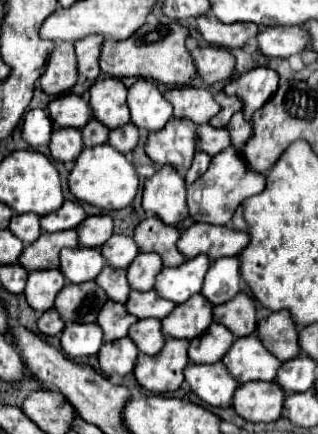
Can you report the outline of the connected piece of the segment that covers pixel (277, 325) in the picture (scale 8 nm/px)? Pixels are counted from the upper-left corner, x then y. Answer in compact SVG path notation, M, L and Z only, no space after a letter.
M276 311L270 313L270 317L258 321L256 335L264 343L264 347L276 355L280 361L294 359L302 353L298 343L298 331L292 321L290 311Z

